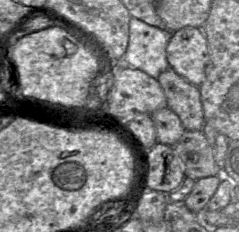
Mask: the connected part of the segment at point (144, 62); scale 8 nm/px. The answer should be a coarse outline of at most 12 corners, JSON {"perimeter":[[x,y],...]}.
{"perimeter":[[131,17],[128,46],[117,64],[157,79],[169,68],[174,32]]}

